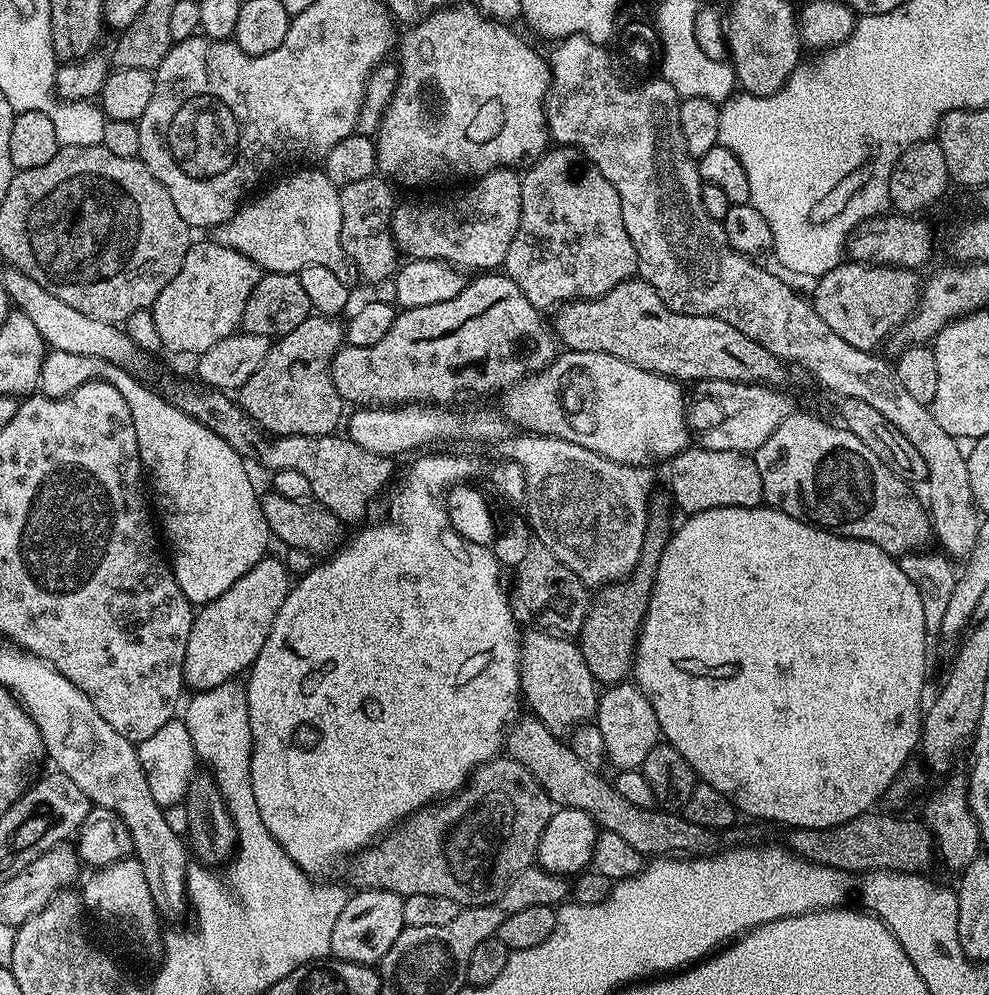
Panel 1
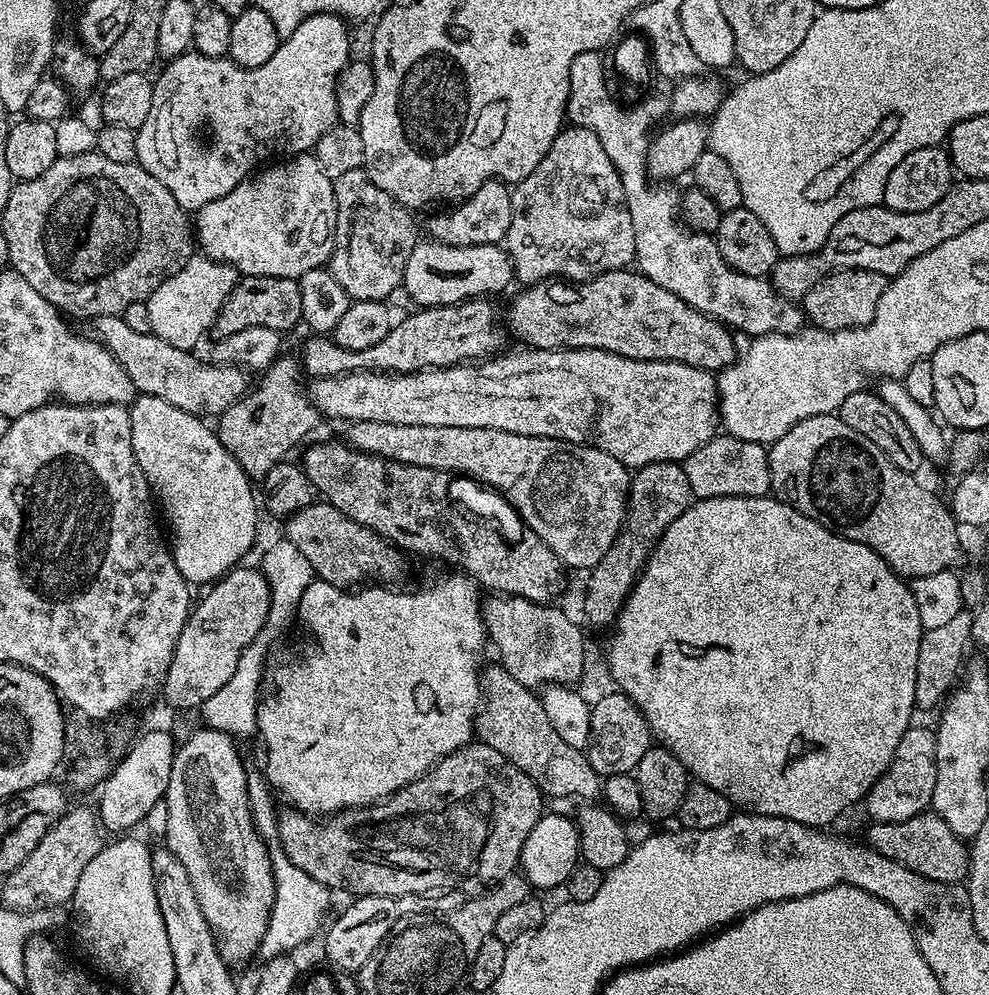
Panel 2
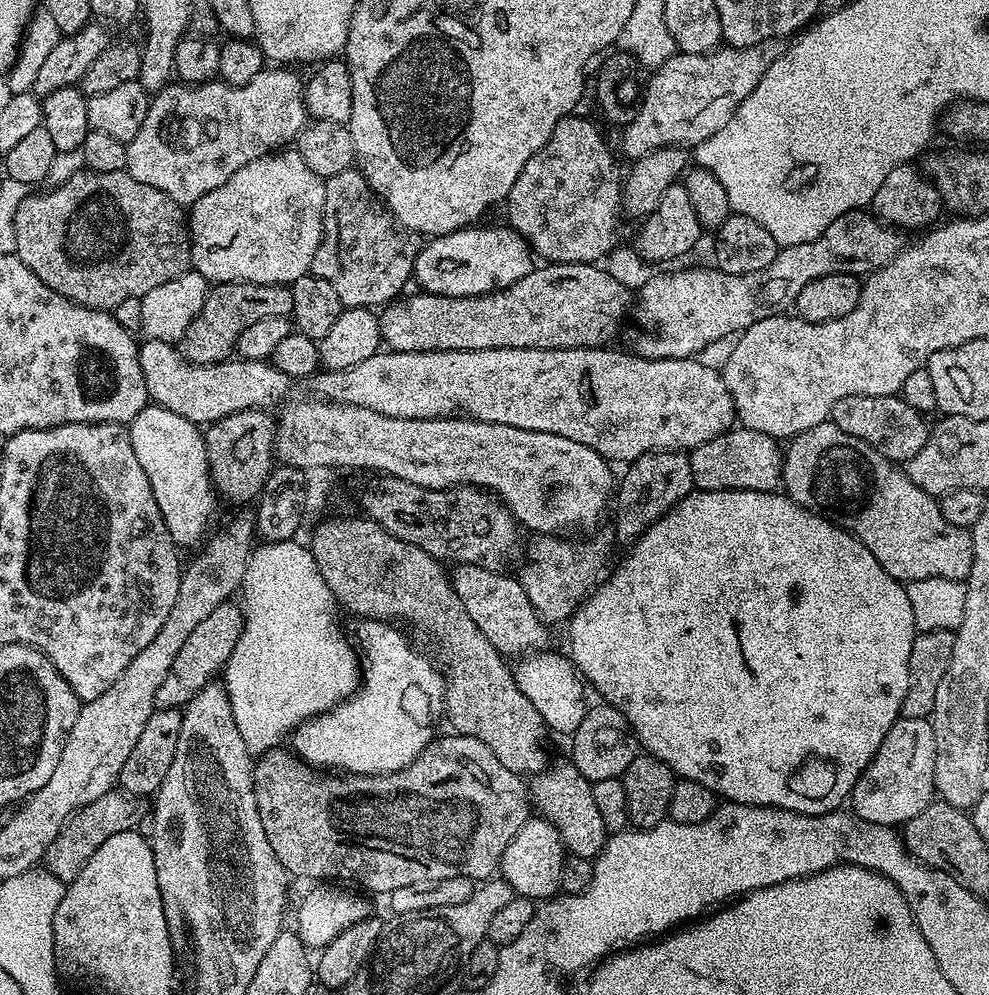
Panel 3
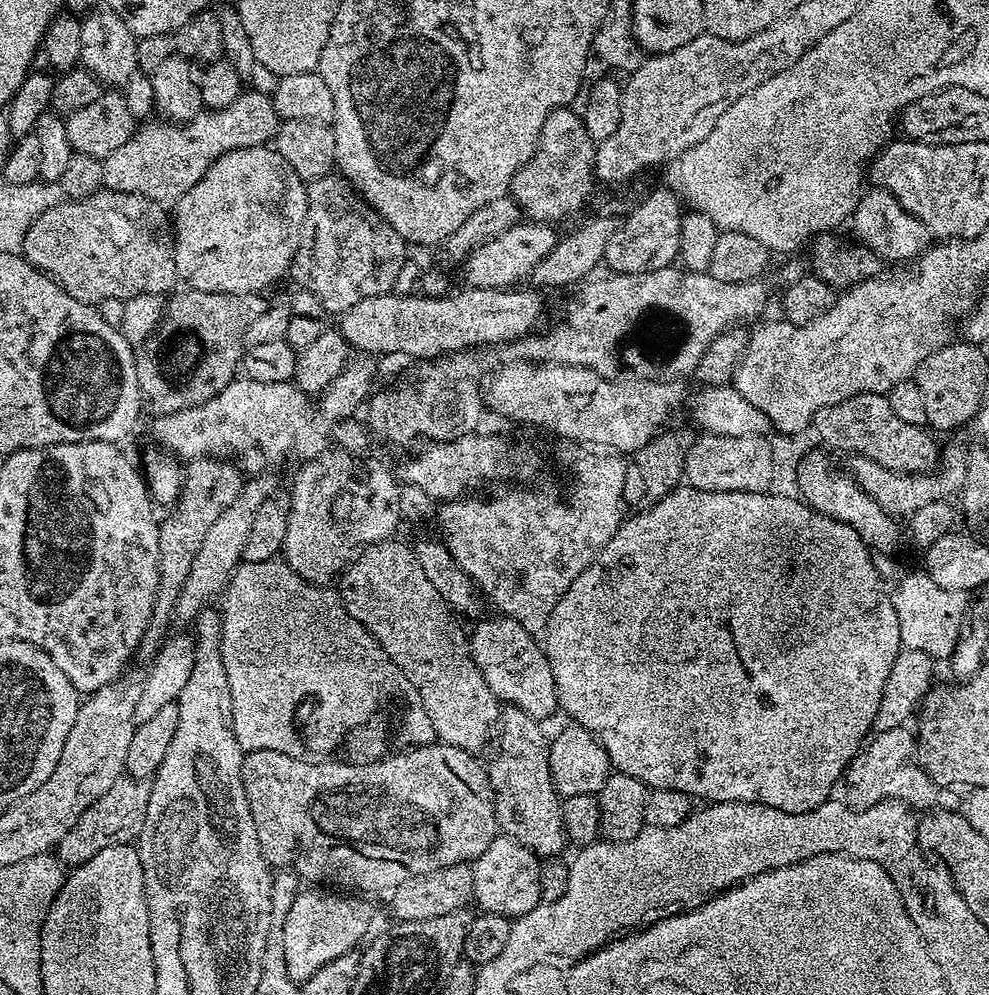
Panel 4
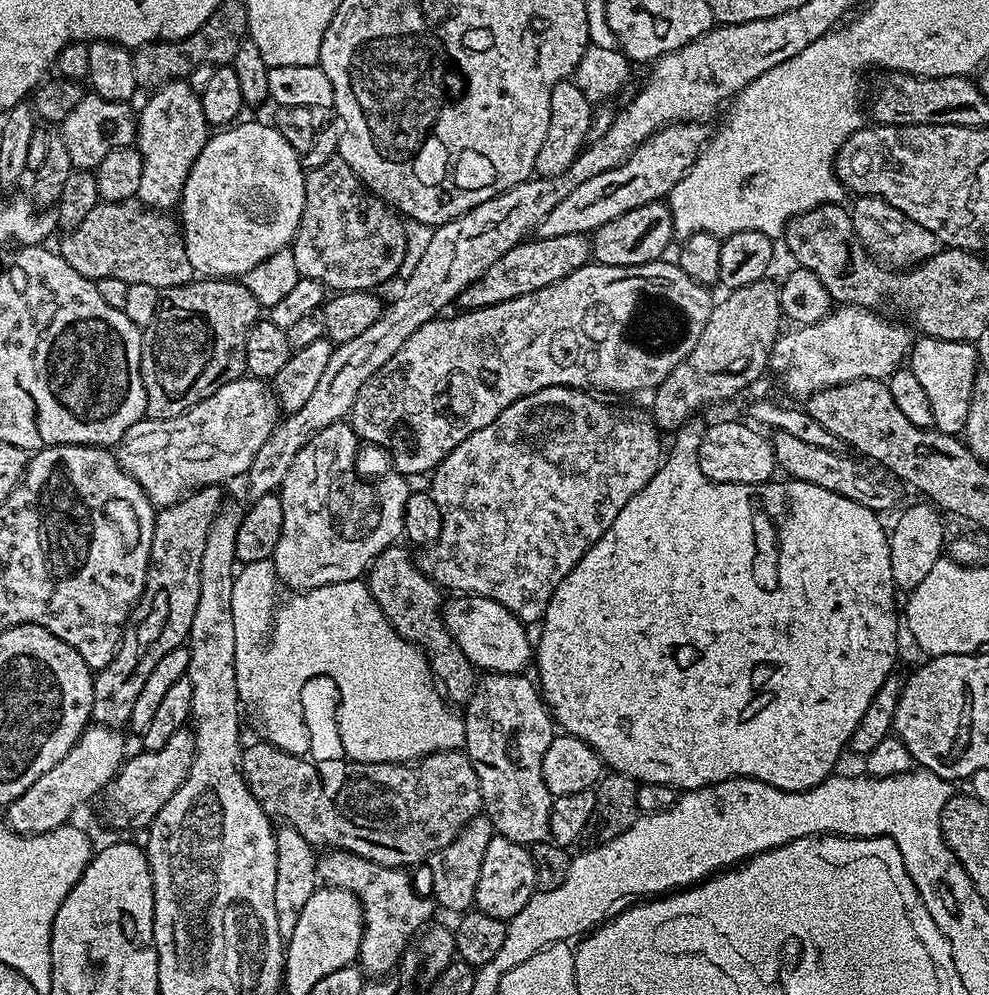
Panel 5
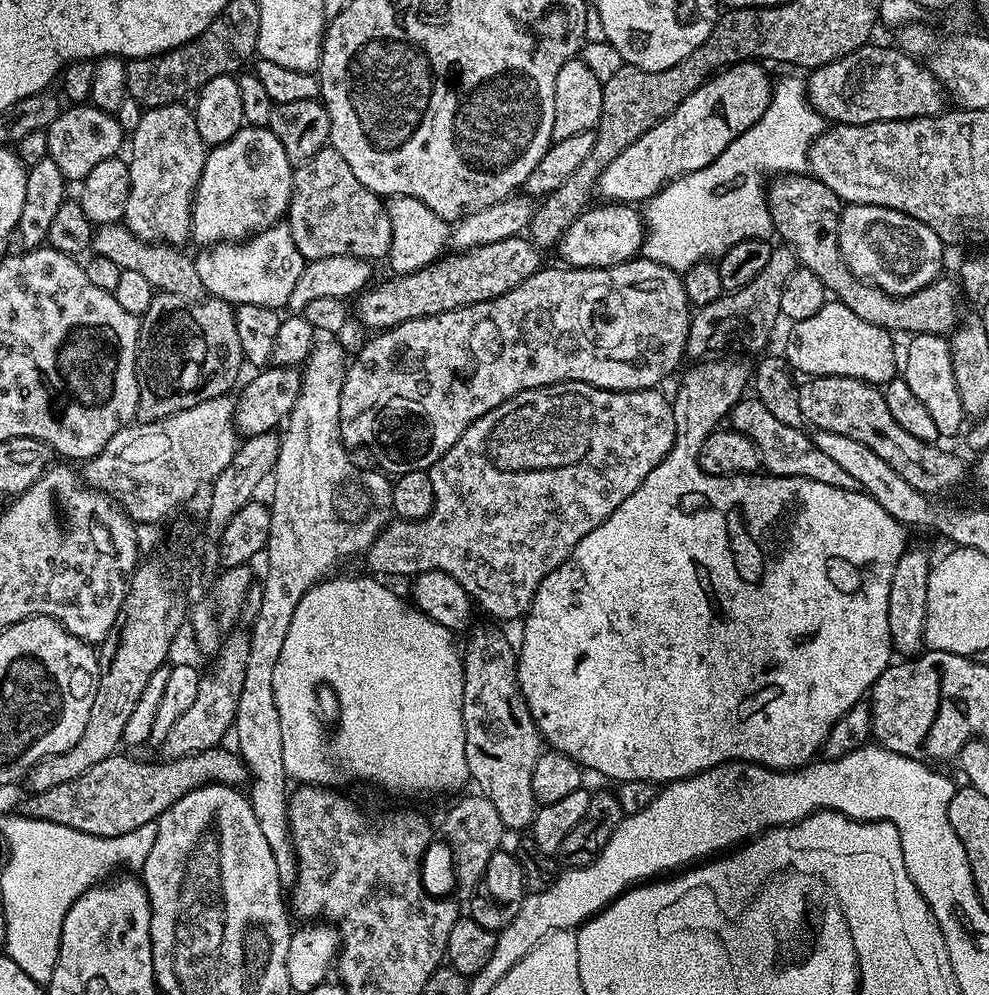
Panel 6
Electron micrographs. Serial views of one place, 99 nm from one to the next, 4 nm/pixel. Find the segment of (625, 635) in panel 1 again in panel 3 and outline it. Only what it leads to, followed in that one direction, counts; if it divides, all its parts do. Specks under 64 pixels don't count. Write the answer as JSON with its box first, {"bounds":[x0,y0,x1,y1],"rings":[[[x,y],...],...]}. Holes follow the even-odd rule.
{"bounds":[614,451,693,546],"rings":[[[683,451],[647,452],[627,465],[624,477],[619,477],[614,492],[614,512],[616,508],[616,528],[614,540],[617,545],[631,546],[650,525],[663,516],[688,493],[693,491],[692,467]]]}

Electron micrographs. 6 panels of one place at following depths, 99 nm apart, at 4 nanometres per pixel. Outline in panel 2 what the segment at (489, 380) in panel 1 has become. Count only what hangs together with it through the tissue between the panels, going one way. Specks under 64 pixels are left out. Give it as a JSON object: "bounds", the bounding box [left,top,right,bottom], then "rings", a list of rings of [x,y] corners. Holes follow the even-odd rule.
{"bounds":[298,298,505,377],"rings":[[[488,298],[445,304],[442,308],[420,308],[404,321],[393,323],[390,334],[370,350],[346,350],[324,334],[312,334],[298,351],[300,367],[309,377],[344,376],[347,372],[421,372],[424,368],[453,368],[456,364],[491,358],[505,347],[502,312]]]}

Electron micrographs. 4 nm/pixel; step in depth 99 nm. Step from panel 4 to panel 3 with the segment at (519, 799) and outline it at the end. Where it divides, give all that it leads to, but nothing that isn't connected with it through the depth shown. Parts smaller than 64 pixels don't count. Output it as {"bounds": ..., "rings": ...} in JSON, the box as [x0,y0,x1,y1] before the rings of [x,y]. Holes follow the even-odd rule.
{"bounds":[527,762,610,861],"rings":[[[571,762],[553,763],[543,772],[535,773],[527,785],[530,804],[538,811],[539,819],[548,820],[558,830],[560,841],[571,855],[595,861],[604,851],[604,843],[609,838],[610,829],[600,813],[600,804],[592,793],[593,785],[582,776]]]}

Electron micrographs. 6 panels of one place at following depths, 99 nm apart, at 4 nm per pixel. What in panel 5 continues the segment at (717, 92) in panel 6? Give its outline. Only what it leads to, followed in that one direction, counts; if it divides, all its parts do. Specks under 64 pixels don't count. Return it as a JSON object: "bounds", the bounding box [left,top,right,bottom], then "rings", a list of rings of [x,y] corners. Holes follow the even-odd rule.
{"bounds":[534,122,706,238],"rings":[[[696,122],[666,124],[658,129],[642,146],[638,146],[624,162],[606,174],[598,174],[566,194],[546,218],[534,229],[539,238],[558,238],[558,234],[591,234],[598,226],[614,222],[622,214],[638,206],[663,201],[668,193],[682,182],[684,175],[694,167],[700,157],[706,136],[700,133],[701,125]]]}

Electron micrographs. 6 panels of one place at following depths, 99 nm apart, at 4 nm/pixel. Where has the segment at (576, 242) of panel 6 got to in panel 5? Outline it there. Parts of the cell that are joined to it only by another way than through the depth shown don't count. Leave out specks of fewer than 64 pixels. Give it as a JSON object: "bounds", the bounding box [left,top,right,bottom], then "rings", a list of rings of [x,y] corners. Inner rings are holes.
{"bounds":[590,202,674,266],"rings":[[[657,202],[638,206],[618,218],[614,222],[606,222],[606,226],[598,226],[590,236],[590,256],[595,263],[606,266],[634,266],[649,264],[661,259],[664,251],[674,241],[672,231],[672,211],[667,203]]]}

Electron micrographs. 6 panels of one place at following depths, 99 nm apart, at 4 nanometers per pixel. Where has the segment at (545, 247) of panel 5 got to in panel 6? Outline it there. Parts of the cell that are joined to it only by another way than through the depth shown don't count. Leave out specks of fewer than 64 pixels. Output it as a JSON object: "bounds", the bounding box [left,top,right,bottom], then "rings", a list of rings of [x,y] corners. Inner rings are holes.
{"bounds":[354,235,542,330],"rings":[[[523,235],[502,238],[502,242],[490,242],[486,246],[460,250],[452,255],[456,256],[448,261],[428,264],[417,272],[396,276],[385,284],[377,283],[359,293],[356,308],[354,304],[355,319],[357,316],[366,327],[376,328],[372,330],[383,330],[407,320],[465,308],[514,290],[542,267],[541,249]]]}

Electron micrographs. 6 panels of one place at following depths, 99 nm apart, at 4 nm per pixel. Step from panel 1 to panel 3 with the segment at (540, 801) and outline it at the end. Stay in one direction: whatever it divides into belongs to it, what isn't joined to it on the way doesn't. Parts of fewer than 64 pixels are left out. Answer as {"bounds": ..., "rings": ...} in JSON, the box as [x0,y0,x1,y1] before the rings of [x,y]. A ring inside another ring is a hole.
{"bounds":[252,734,530,894],"rings":[[[459,734],[437,735],[431,744],[418,754],[414,762],[397,772],[378,774],[377,776],[354,776],[351,774],[321,774],[305,764],[295,752],[285,750],[277,746],[269,748],[255,761],[252,770],[252,781],[254,782],[254,802],[258,806],[258,818],[262,818],[262,830],[266,830],[266,842],[270,842],[270,850],[282,862],[284,871],[289,877],[305,876],[310,882],[344,882],[349,880],[349,885],[359,886],[361,889],[369,888],[372,892],[384,892],[390,894],[394,890],[402,890],[402,886],[427,886],[437,884],[446,878],[458,878],[465,876],[466,879],[479,882],[497,875],[502,854],[506,854],[506,846],[510,846],[514,834],[522,830],[522,826],[530,819],[530,797],[523,780],[517,773],[506,770],[498,758],[494,758],[494,750],[486,746],[486,742],[478,742],[473,736],[462,736]]]}

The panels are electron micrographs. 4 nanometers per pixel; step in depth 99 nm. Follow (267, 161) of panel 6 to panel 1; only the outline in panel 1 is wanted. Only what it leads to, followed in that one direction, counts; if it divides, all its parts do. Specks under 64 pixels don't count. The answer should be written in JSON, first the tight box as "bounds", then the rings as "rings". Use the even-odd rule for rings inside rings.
{"bounds":[214,170,358,285],"rings":[[[323,170],[296,172],[293,176],[278,181],[273,188],[267,188],[253,195],[247,202],[241,203],[240,209],[226,223],[217,226],[214,230],[216,243],[246,254],[246,258],[250,258],[264,272],[298,274],[306,266],[326,266],[326,270],[331,270],[342,283],[355,285],[354,282],[358,280],[356,267],[342,244],[340,189],[330,182],[330,178],[326,178]]]}

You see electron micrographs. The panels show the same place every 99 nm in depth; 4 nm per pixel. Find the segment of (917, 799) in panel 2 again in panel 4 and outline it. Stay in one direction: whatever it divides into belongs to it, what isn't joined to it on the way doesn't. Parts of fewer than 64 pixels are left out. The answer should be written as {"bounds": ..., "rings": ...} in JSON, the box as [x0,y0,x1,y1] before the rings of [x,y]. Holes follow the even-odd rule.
{"bounds":[846,725,936,808],"rings":[[[902,725],[890,730],[876,732],[861,749],[859,755],[853,757],[846,770],[846,784],[848,780],[849,799],[858,806],[876,804],[881,798],[909,798],[920,796],[920,802],[925,808],[933,807],[936,803],[936,782],[929,775],[920,757],[919,739],[915,731]]]}

